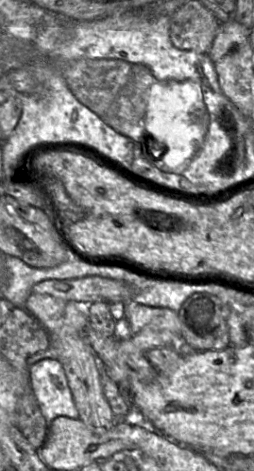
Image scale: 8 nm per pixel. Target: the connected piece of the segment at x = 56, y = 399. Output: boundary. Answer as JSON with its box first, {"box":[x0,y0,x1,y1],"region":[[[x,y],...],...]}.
{"box":[29,358,79,429],"region":[[[45,358],[31,364],[29,381],[47,429],[60,416],[79,419],[65,370],[58,360]]]}

